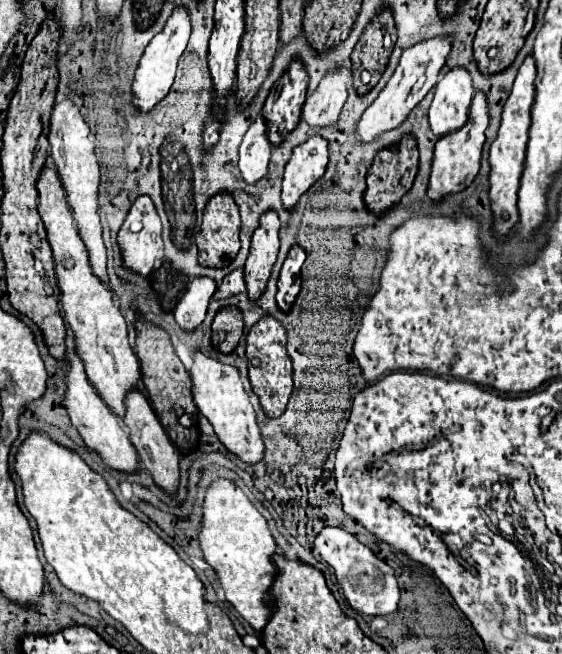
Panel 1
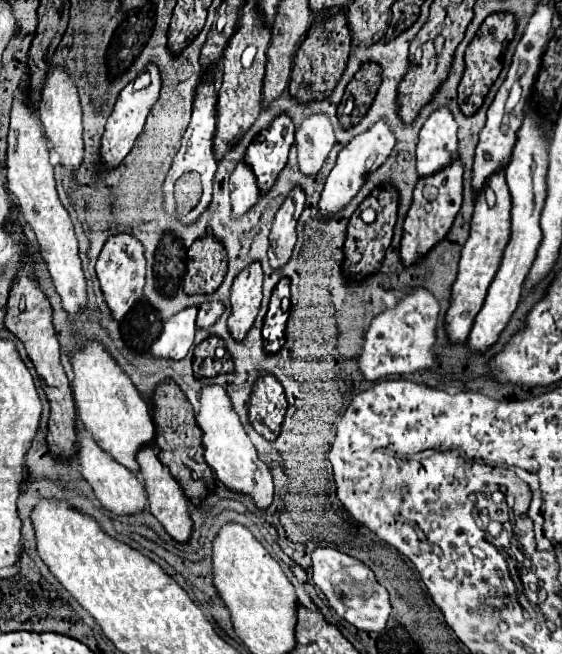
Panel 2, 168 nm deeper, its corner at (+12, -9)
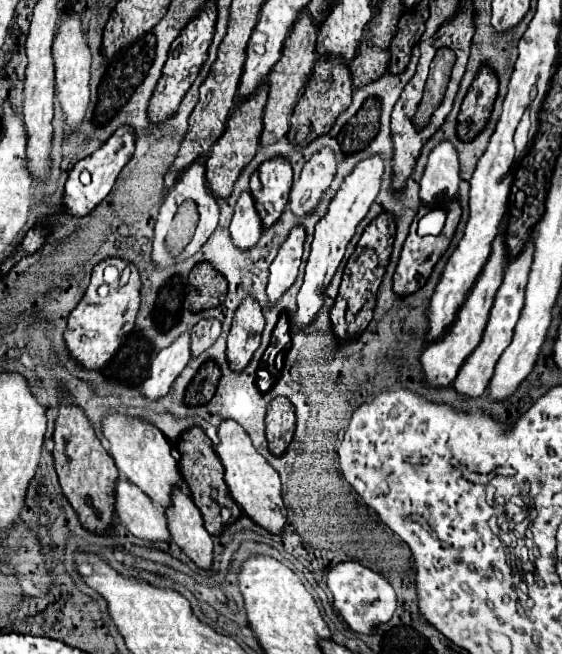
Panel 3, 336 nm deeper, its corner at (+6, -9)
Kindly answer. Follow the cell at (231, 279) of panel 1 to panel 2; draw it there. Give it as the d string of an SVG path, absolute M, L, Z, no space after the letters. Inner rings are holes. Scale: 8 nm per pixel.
M206 302L200 306L198 310L198 318L196 318L196 328L198 330L206 330L210 326L216 324L216 320L222 316L224 306L222 302Z

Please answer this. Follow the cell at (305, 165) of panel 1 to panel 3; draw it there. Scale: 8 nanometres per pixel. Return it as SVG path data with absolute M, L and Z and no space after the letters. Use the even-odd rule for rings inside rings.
M296 224L290 230L284 244L280 246L280 250L270 266L270 280L268 280L268 288L266 288L270 302L276 302L282 296L282 292L294 284L294 280L298 276L298 268L300 268L304 240L306 240L306 230L304 230L304 226Z

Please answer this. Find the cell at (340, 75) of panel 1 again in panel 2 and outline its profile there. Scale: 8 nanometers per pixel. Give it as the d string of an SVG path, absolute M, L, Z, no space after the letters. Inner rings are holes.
M314 114L302 122L296 132L298 164L304 176L316 176L334 146L332 124L326 114Z

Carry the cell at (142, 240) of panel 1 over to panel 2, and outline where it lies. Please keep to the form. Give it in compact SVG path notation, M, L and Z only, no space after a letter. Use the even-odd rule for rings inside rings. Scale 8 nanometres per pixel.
M116 234L116 236L108 238L108 242L104 244L104 248L96 260L96 276L100 280L100 290L104 294L104 302L110 308L114 320L122 320L128 314L128 310L142 298L144 268L146 268L144 248L134 236Z

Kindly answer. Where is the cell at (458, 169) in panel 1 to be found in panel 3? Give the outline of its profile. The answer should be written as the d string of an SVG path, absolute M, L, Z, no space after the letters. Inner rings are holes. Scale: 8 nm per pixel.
M452 198L450 202L446 202L446 206L448 206L448 220L446 220L444 230L438 236L420 236L420 240L416 240L416 222L430 210L428 204L420 204L418 214L416 214L412 226L410 226L410 234L408 234L408 238L404 242L404 248L402 248L402 254L400 254L400 262L398 262L396 274L394 274L394 290L398 294L404 296L404 294L410 294L410 292L422 288L426 284L428 276L432 274L432 268L436 266L436 262L446 252L446 248L448 248L448 244L450 244L450 240L452 240L452 236L456 232L456 226L460 222L460 200L458 198Z

